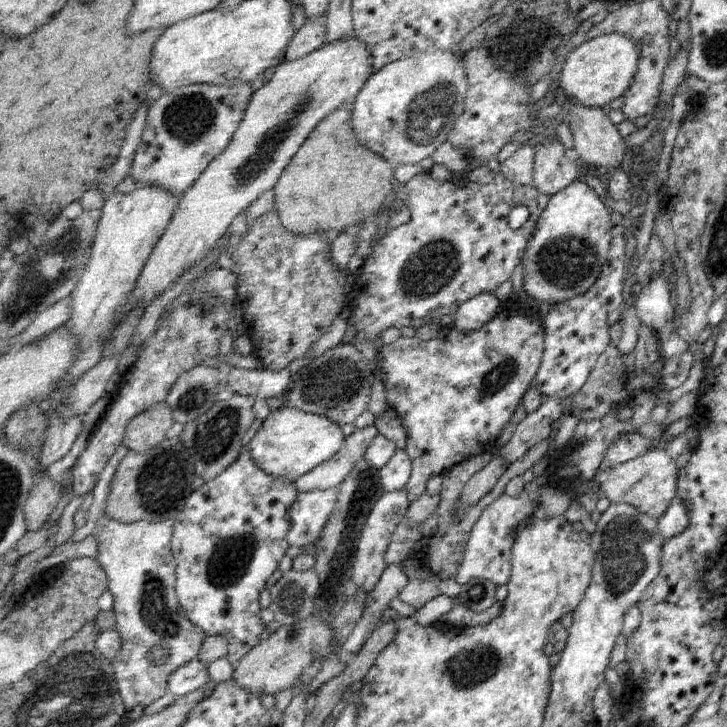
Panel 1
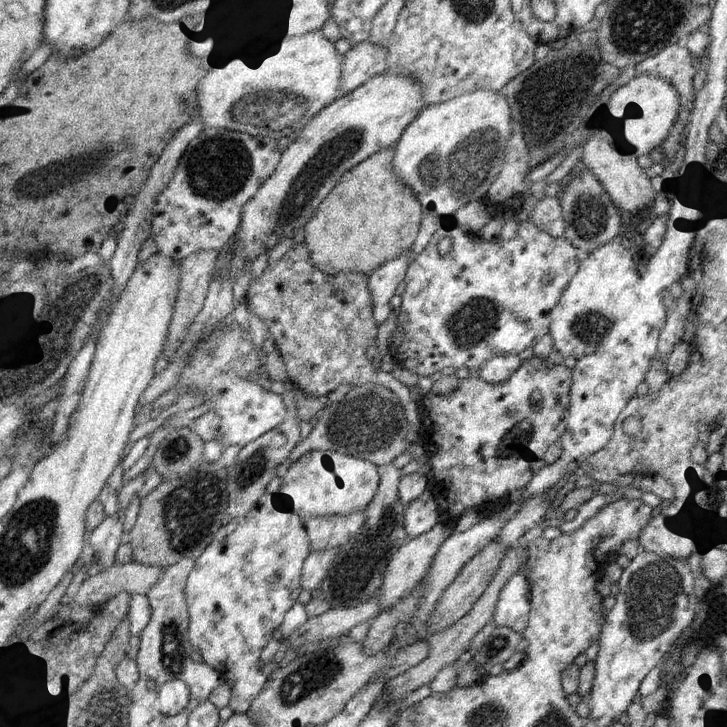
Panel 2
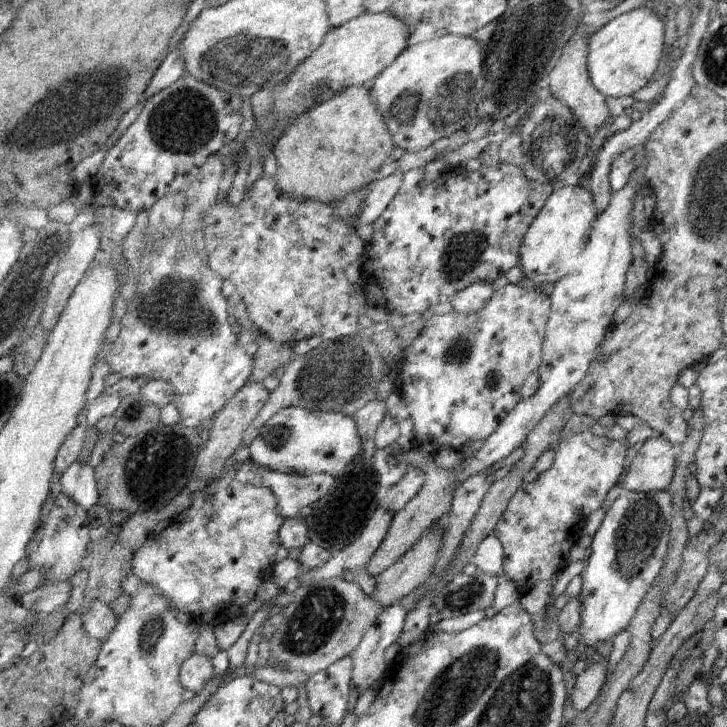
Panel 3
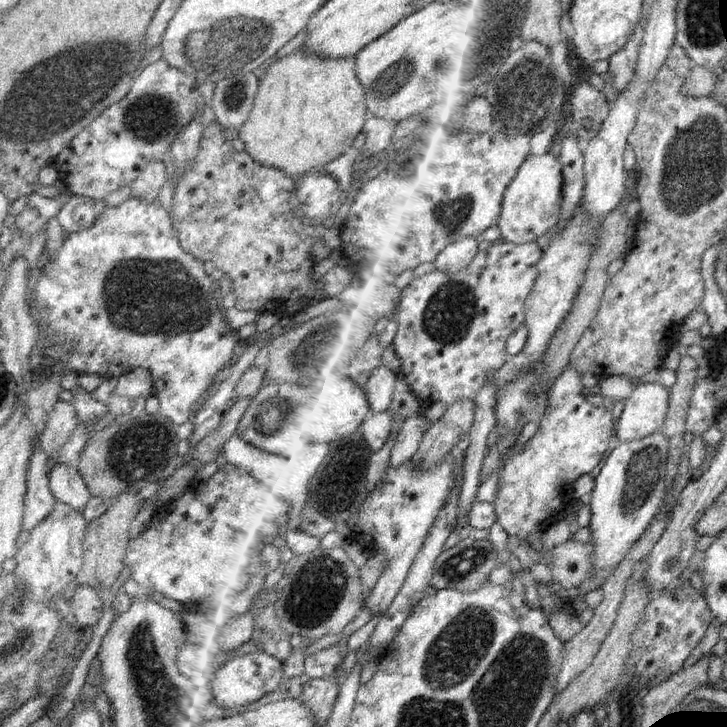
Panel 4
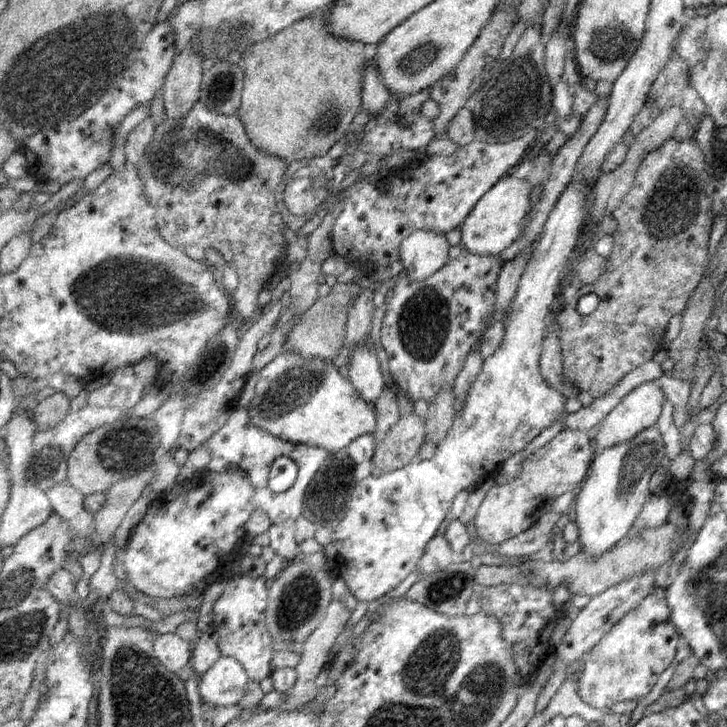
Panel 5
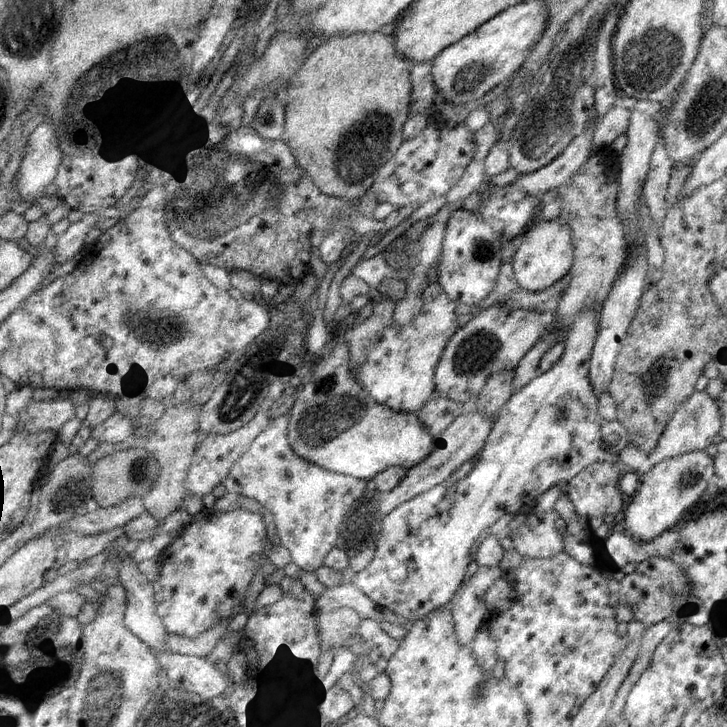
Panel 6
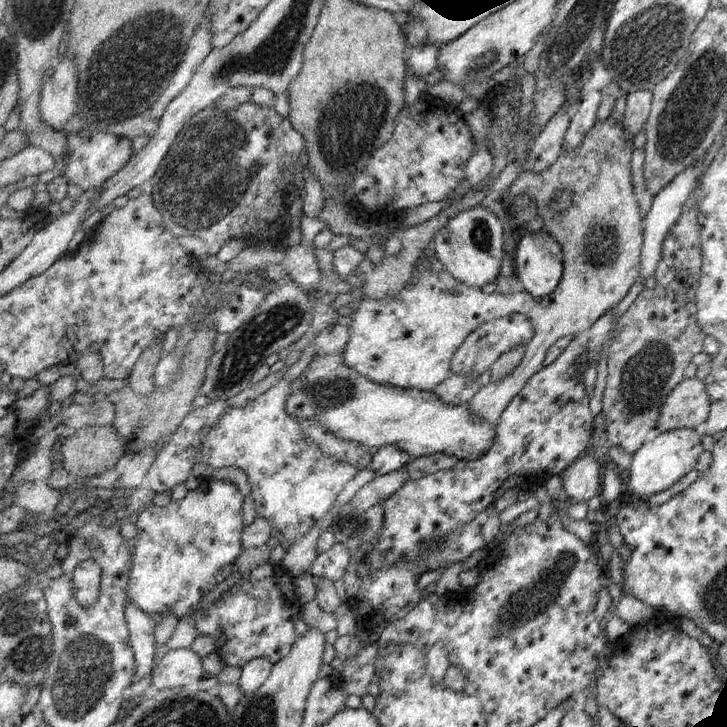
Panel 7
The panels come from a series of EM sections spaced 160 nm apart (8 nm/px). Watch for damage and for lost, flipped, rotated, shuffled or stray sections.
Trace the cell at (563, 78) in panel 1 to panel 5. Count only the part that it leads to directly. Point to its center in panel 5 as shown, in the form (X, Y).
(607, 27)

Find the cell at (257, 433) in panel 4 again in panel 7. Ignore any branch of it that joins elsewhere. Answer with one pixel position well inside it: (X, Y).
(355, 408)

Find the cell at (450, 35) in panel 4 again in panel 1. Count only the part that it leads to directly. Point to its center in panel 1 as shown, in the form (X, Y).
(407, 111)

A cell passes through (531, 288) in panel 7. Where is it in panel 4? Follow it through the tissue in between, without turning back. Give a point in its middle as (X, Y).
(533, 205)

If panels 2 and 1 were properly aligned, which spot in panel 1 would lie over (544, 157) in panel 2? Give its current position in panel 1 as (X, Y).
(512, 103)

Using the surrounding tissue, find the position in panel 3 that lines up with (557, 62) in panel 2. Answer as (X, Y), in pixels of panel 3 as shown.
(524, 14)

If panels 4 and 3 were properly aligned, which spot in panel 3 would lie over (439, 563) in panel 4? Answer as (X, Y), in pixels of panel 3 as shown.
(442, 596)

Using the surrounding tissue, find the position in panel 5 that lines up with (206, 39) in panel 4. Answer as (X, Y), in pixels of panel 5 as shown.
(193, 33)

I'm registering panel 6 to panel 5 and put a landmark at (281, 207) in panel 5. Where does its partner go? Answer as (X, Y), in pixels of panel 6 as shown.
(319, 239)

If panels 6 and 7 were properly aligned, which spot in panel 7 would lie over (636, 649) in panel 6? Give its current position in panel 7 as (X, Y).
(612, 642)

